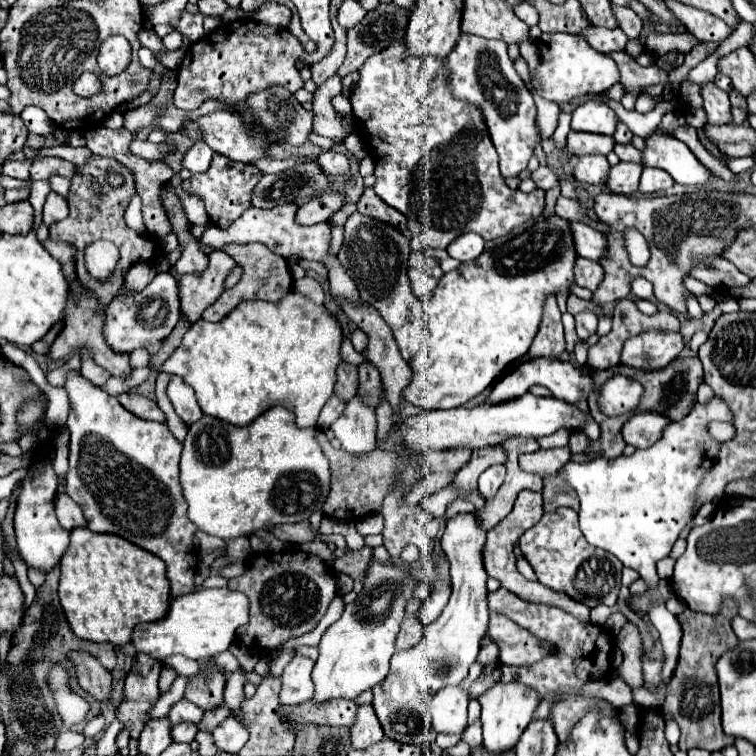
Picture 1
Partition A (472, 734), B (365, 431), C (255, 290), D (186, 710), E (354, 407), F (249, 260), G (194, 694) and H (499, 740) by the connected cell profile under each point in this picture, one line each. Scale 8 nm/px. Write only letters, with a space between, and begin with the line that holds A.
A
B E
C F
D
G
H

